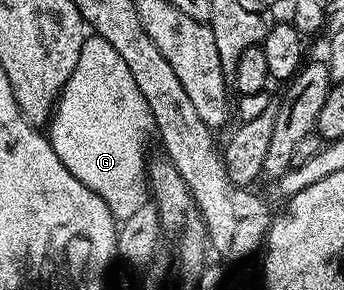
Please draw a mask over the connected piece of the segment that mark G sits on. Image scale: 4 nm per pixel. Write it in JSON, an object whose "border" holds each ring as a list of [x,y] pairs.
{"border":[[[95,34],[85,35],[78,66],[60,91],[60,99],[50,121],[50,139],[54,154],[122,222],[146,203],[150,196],[150,172],[144,169],[144,151],[148,131],[153,131],[150,106],[122,62],[118,50]]]}

